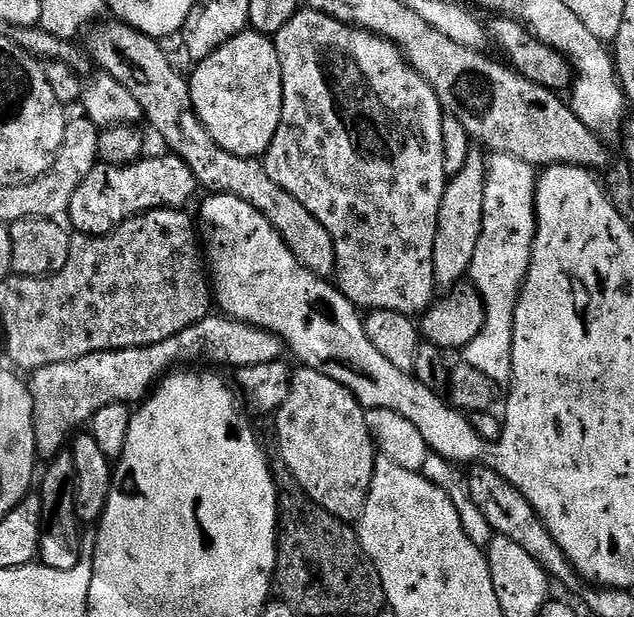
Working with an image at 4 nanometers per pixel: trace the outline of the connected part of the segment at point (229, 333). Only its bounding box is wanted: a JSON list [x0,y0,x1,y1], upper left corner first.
[27,315,286,459]

